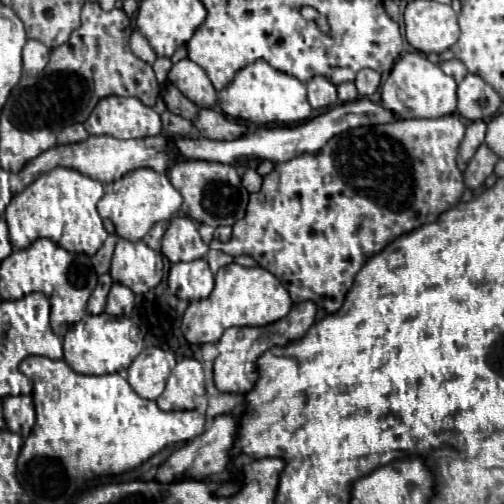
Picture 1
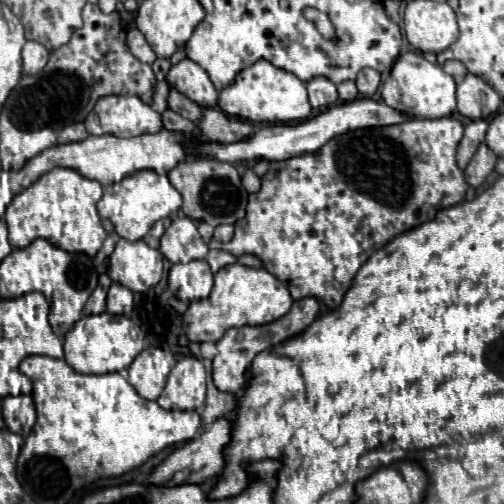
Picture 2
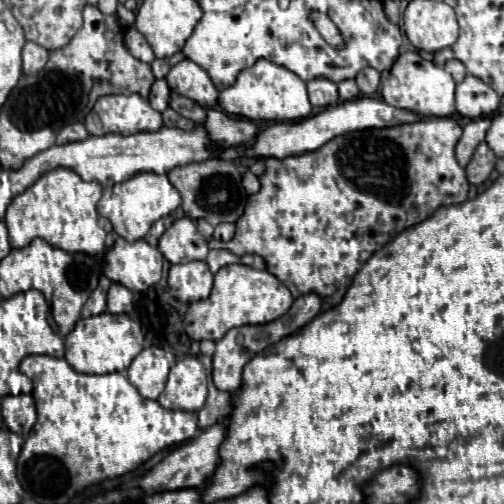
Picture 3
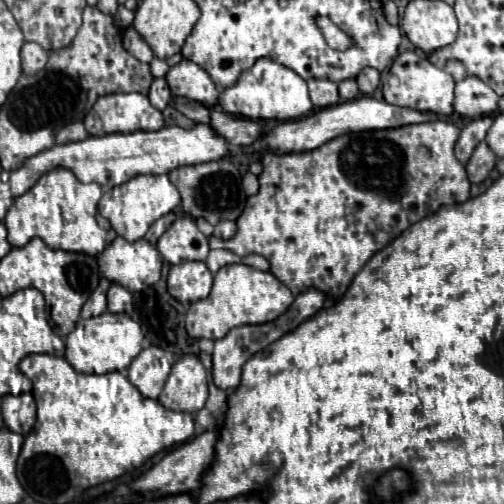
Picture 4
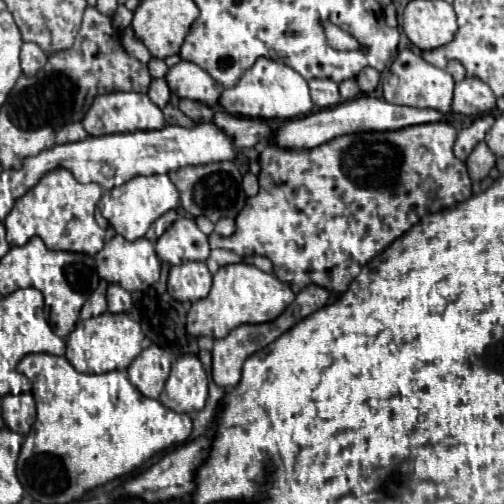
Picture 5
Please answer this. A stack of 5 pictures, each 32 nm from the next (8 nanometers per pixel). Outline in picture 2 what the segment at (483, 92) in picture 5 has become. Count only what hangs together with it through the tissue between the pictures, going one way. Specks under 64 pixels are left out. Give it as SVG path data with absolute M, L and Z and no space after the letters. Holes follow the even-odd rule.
M466 74L466 78L456 86L456 102L458 102L458 112L462 116L478 120L494 116L494 112L502 104L502 98L482 78Z

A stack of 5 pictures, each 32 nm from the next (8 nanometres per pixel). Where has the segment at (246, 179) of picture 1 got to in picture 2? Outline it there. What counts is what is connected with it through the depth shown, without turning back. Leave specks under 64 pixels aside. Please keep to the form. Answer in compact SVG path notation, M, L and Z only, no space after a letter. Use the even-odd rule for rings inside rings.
M248 170L246 174L244 174L244 178L242 178L242 184L244 184L244 188L252 194L252 192L258 192L260 190L260 178L252 172L252 170Z

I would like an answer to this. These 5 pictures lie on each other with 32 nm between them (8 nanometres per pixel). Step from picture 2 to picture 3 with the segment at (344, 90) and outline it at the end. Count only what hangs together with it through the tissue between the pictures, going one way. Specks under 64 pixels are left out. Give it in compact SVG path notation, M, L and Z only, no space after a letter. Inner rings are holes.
M344 80L338 84L338 92L340 92L340 100L352 100L356 98L360 92L358 92L358 86L354 80Z

